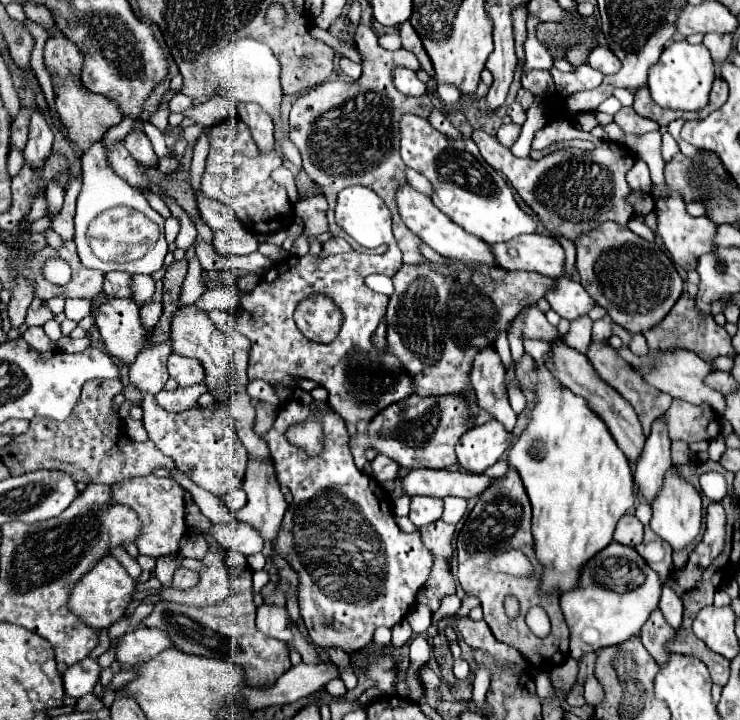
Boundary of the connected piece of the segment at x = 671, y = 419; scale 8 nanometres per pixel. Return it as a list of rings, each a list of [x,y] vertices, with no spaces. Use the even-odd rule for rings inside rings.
[[[672,400],[672,406],[662,416],[670,440],[714,440],[720,434],[718,416],[708,404],[690,404]]]

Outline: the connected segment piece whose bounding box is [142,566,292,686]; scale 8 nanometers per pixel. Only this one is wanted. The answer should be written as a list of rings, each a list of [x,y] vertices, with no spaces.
[[[248,566],[230,570],[230,594],[228,598],[220,600],[220,604],[196,608],[188,604],[178,602],[156,602],[152,614],[148,614],[142,622],[148,628],[164,630],[172,644],[186,652],[196,656],[208,656],[208,658],[222,658],[232,660],[244,670],[244,684],[246,686],[268,686],[274,684],[274,680],[284,674],[292,664],[288,660],[288,650],[284,642],[264,636],[256,624],[256,606],[254,606],[254,588],[252,588],[252,570]]]

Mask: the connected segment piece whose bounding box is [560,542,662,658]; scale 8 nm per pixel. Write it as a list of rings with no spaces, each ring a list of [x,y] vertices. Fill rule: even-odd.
[[[610,542],[604,550],[600,550],[582,566],[578,586],[560,596],[560,610],[570,628],[570,656],[580,658],[588,652],[596,652],[598,648],[614,646],[632,636],[638,636],[642,624],[658,606],[660,588],[662,582],[658,580],[658,574],[640,558],[640,554],[634,548]],[[620,560],[640,560],[638,574],[642,574],[642,580],[632,582],[628,570],[626,588],[618,588],[618,584],[622,582],[616,582],[606,568],[620,568]]]

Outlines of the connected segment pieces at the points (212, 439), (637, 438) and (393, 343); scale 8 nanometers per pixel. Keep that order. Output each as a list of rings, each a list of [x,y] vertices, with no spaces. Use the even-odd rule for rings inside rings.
[[[142,392],[142,410],[144,410],[144,428],[150,436],[150,440],[176,462],[176,468],[182,470],[194,484],[200,488],[212,492],[214,496],[224,496],[240,486],[244,472],[246,472],[246,450],[238,438],[238,458],[232,456],[234,444],[230,438],[226,438],[226,428],[230,426],[230,418],[226,412],[218,406],[194,406],[184,412],[164,412],[160,404],[156,404],[156,396],[148,396],[148,392]]]
[[[562,340],[560,342],[554,342],[550,346],[550,354],[548,354],[548,368],[552,370],[552,374],[566,386],[566,388],[572,388],[574,394],[582,396],[588,400],[590,408],[606,422],[606,426],[610,428],[618,448],[626,454],[626,458],[630,460],[630,464],[636,464],[642,450],[644,450],[644,444],[646,444],[646,436],[644,436],[644,430],[640,426],[640,420],[634,412],[634,408],[614,390],[610,388],[606,382],[600,380],[600,376],[596,374],[596,370],[592,368],[592,364],[588,362],[588,358],[572,348],[568,348]]]
[[[446,258],[446,264],[424,260],[424,264],[402,264],[392,278],[394,294],[388,302],[386,326],[388,326],[388,352],[392,352],[402,368],[412,376],[414,392],[418,396],[472,396],[470,372],[480,348],[494,346],[500,332],[508,330],[512,320],[518,316],[526,302],[538,302],[546,290],[554,284],[552,278],[538,272],[516,272],[504,270],[500,266],[476,264],[468,266],[464,262]]]

